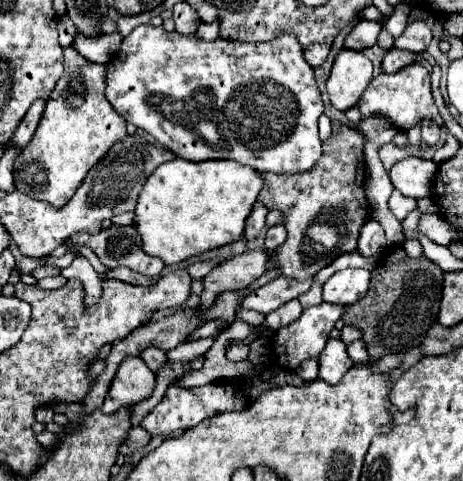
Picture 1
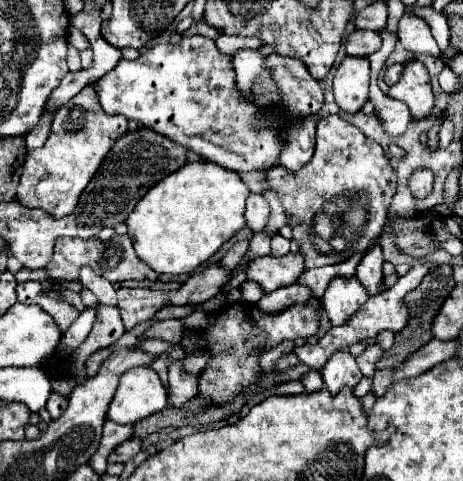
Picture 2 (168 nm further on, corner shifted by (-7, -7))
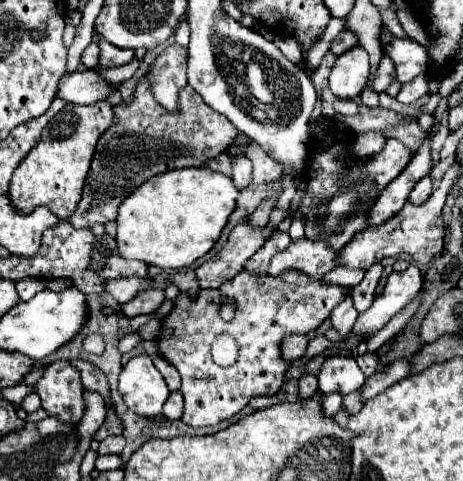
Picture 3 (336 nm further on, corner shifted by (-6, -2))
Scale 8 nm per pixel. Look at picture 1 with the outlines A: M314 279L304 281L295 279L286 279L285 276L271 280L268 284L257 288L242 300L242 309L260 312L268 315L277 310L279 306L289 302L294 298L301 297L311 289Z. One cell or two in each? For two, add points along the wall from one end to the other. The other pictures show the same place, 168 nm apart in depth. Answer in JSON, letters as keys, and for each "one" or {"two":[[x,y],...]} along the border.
{"A":"one"}

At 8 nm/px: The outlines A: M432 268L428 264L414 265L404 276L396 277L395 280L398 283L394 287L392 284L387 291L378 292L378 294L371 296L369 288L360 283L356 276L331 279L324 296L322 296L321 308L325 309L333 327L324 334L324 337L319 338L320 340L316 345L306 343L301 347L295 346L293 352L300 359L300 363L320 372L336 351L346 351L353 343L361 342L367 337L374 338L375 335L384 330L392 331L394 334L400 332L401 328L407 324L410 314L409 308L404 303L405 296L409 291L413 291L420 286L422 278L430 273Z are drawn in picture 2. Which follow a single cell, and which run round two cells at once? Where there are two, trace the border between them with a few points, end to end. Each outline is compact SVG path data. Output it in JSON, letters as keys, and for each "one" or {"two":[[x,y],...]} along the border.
{"A":{"two":[[371,296],[344,322],[333,326]]}}

